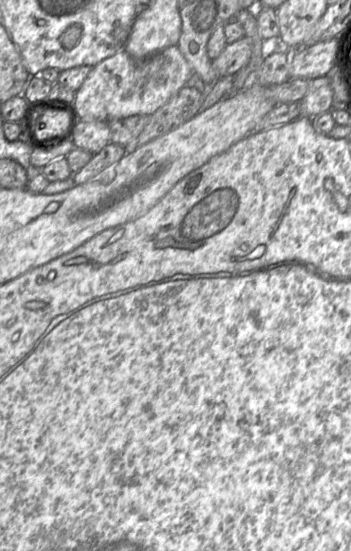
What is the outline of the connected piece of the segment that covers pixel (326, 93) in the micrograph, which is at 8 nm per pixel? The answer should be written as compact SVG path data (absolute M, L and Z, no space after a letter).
M325 75L309 80L305 96L299 101L301 117L313 118L332 109L333 90Z

